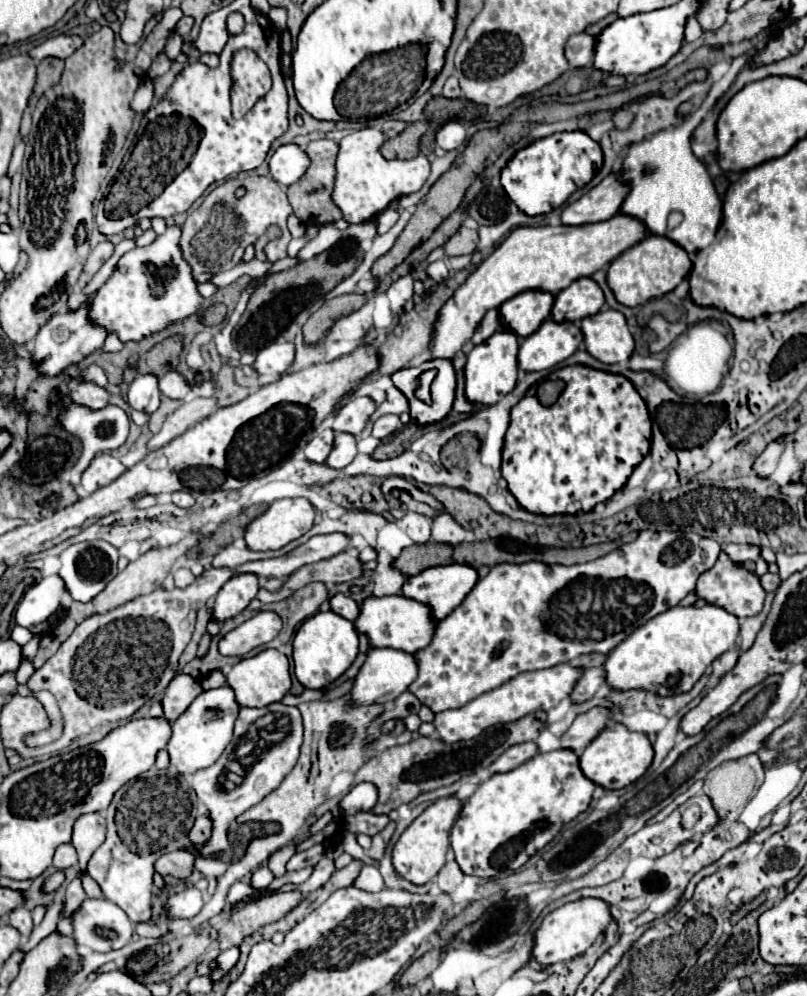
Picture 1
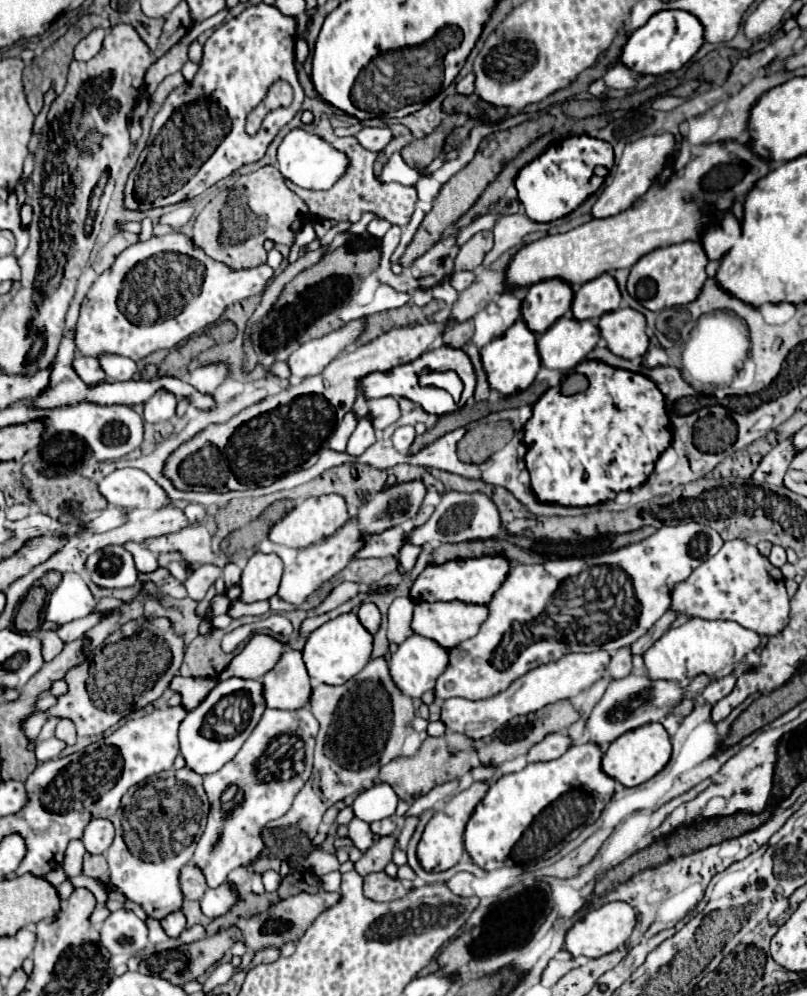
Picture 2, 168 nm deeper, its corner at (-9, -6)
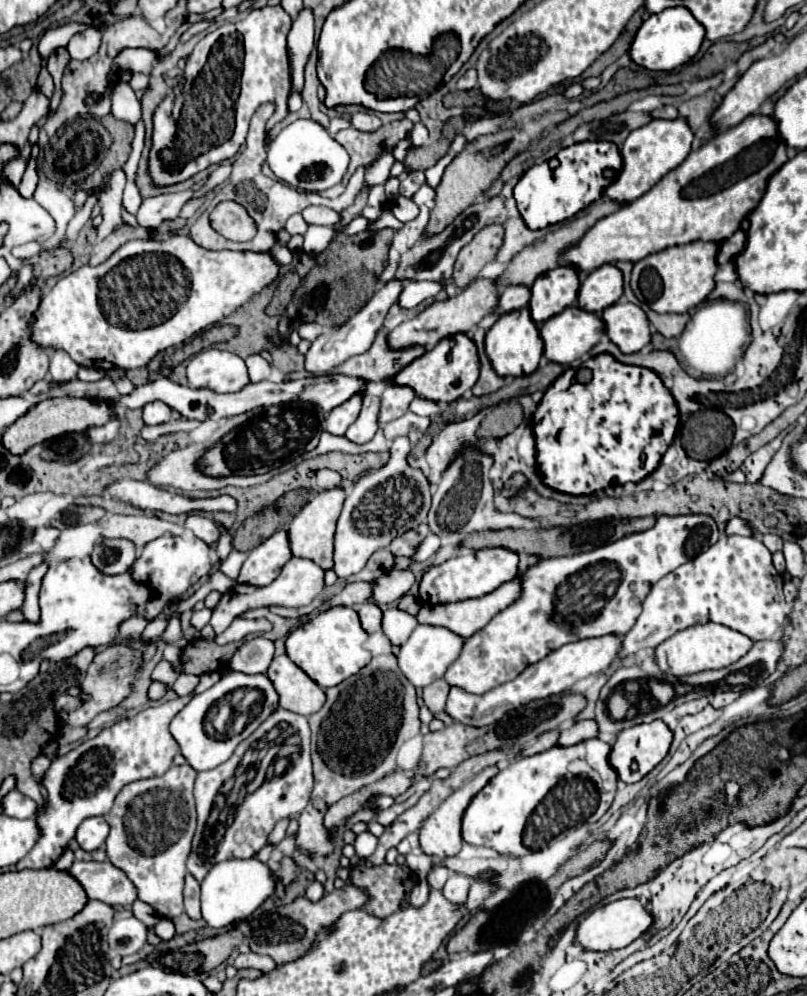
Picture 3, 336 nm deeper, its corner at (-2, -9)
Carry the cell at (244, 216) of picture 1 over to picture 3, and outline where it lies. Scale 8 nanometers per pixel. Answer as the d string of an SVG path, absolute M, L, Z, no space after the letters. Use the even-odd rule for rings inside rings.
M262 104L262 106L256 110L256 114L252 116L250 130L248 130L248 138L246 138L246 146L244 146L244 150L240 152L240 156L236 158L236 162L232 164L230 180L220 188L220 192L218 192L218 194L214 196L214 200L210 202L210 206L204 210L204 214L202 214L202 216L192 224L192 228L190 228L190 238L192 238L198 246L202 246L202 248L206 248L206 250L226 250L226 248L230 248L230 250L242 250L242 248L246 248L246 250L252 250L252 252L268 252L268 250L276 244L274 234L284 228L288 216L292 216L292 214L296 214L296 212L302 212L306 206L312 204L327 206L328 208L332 208L332 210L336 210L336 212L342 212L344 208L348 208L348 206L354 202L356 194L362 190L364 170L354 172L352 178L350 178L350 182L348 182L348 186L346 186L346 190L344 190L344 194L340 194L340 196L334 198L334 200L322 198L322 196L316 194L316 192L298 192L296 188L292 188L292 186L288 186L288 184L282 184L282 182L278 182L278 180L272 180L272 178L264 176L264 174L262 174L262 158L266 158L264 128L266 128L266 120L268 120L272 114L274 114L274 104ZM220 200L234 200L234 202L242 204L242 206L248 210L248 214L250 214L250 216L256 220L256 224L258 224L258 234L256 234L256 238L252 238L252 240L248 240L248 242L230 242L230 240L226 240L226 238L220 238L218 232L214 232L214 228L210 226L210 220L208 220L208 216L210 216L208 212L210 212Z

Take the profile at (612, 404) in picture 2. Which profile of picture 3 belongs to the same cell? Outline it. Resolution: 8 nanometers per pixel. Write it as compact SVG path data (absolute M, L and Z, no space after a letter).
M612 354L592 356L582 364L582 368L592 370L592 380L588 384L580 384L576 380L578 368L568 368L546 390L532 418L536 450L538 450L536 458L544 482L558 492L574 496L594 494L602 488L626 482L640 482L652 470L656 470L660 458L674 440L678 428L676 400L656 372L642 366L622 364Z

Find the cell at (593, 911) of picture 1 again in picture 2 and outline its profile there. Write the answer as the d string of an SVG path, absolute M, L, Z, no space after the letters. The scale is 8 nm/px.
M607 903L599 909L589 911L587 915L583 915L565 935L565 951L571 953L573 957L585 955L585 957L601 957L607 955L619 947L623 947L627 943L627 939L631 937L633 929L637 925L637 917L635 911L627 905L627 903Z

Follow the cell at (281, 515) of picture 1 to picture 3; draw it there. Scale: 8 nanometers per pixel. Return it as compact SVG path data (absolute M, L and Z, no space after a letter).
M332 488L324 490L318 496L314 496L294 518L294 522L288 528L290 534L290 548L294 556L314 560L320 568L330 570L334 566L332 556L334 556L334 532L336 532L336 520L340 516L342 504L344 504L346 492L342 488Z

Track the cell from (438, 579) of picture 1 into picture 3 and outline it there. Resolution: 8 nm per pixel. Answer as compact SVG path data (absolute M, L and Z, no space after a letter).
M482 548L462 554L458 558L450 558L438 566L432 566L420 584L420 602L426 606L462 602L468 598L478 598L494 592L500 584L512 580L518 574L518 554L508 548Z

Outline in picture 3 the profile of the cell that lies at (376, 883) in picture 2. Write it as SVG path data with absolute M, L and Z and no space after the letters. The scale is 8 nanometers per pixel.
M384 862L370 868L366 864L358 864L350 870L350 882L370 894L366 912L386 918L408 900L414 888L414 874L408 866L398 864Z

